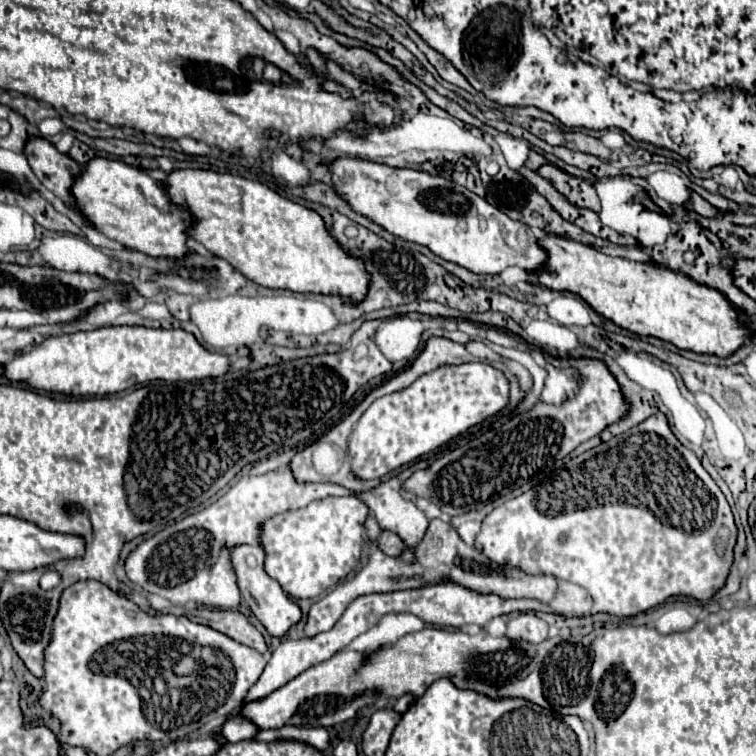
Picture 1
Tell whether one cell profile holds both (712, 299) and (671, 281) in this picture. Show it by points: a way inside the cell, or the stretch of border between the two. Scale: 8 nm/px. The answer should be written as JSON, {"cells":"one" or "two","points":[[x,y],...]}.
{"cells":"one","points":[[692,289]]}

